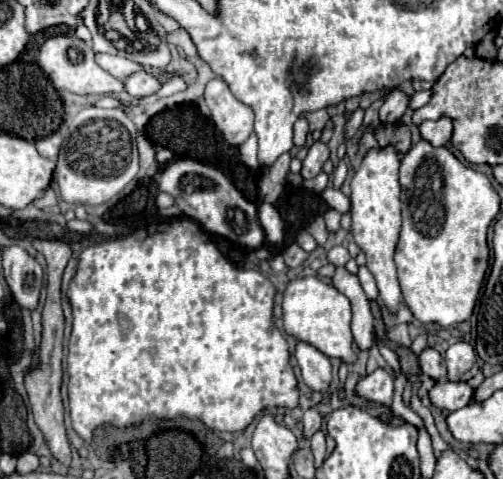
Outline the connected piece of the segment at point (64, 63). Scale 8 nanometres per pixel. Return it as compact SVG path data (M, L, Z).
M58 35L46 39L46 43L40 47L38 61L58 91L72 91L78 95L106 95L106 93L120 93L124 89L124 85L118 79L114 79L96 63L90 45L86 45L78 37Z

